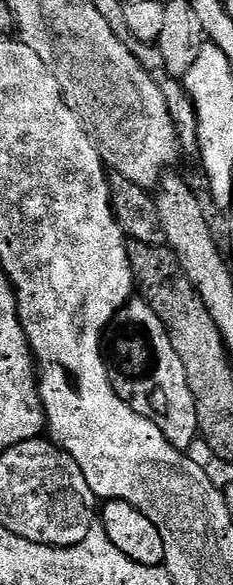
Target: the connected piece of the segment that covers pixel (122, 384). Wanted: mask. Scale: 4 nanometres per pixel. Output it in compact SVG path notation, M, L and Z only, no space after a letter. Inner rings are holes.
M131 298L117 313L115 324L113 341L107 344L109 381L115 394L131 406L135 414L159 426L172 448L185 450L199 436L195 398L191 398L183 362L179 362L179 354L175 354L175 346L171 346L171 338L167 338L159 314L151 310L147 301Z

